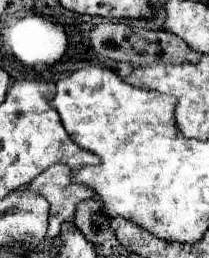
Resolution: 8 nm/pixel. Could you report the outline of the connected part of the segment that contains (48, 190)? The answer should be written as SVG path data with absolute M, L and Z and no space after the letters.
M57 163L45 169L41 175L37 175L29 185L25 185L27 191L45 195L51 205L49 233L47 233L47 237L51 239L61 231L63 221L73 219L75 207L81 201L91 199L95 195L95 191L91 191L89 187L73 183L71 177L73 177L73 169L63 163Z

